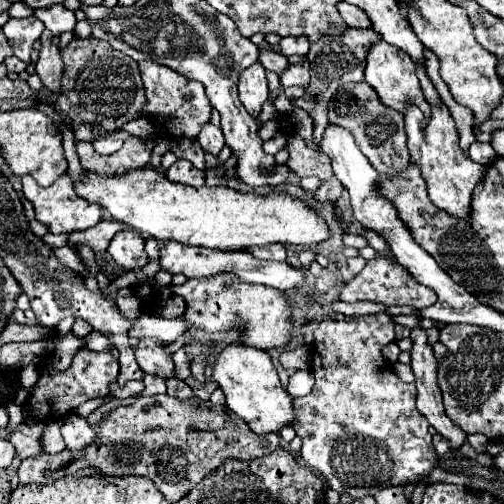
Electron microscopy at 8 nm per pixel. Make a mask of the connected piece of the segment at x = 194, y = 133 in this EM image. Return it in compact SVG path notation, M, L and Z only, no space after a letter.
M140 62L140 74L144 80L144 88L146 88L146 104L140 110L140 116L148 118L154 128L156 128L156 138L170 139L172 138L198 138L200 130L204 124L210 122L212 116L212 104L204 92L204 86L200 86L200 82L184 78L182 74L176 74L174 70L168 70L166 66L160 66L154 62L146 64Z

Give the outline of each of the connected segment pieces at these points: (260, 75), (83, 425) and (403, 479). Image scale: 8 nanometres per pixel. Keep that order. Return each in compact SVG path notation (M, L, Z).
M254 62L252 66L248 66L248 70L244 70L244 74L240 74L238 96L240 96L240 102L244 104L244 108L254 118L258 118L258 114L262 110L262 104L268 98L266 70L260 62Z
M68 414L64 418L64 426L62 426L62 436L64 442L68 444L68 448L76 450L76 448L84 448L88 444L92 444L92 438L96 436L96 432L90 428L90 424L80 418L78 414Z
M326 314L314 330L314 344L310 352L310 372L314 374L316 384L308 396L294 400L294 430L304 440L300 452L302 458L310 468L322 474L328 488L352 498L374 496L378 490L388 486L418 482L426 472L440 466L440 458L432 448L428 422L424 422L424 416L416 408L414 384L402 382L382 356L382 348L394 340L394 324L388 314Z

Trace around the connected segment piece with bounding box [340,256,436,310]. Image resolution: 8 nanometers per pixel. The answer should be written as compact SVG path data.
M378 256L376 260L370 260L364 270L360 274L356 274L356 278L352 282L348 282L340 294L342 302L358 302L358 300L370 300L370 302L380 302L386 306L412 306L416 310L432 306L436 302L436 294L434 290L428 290L426 286L420 286L418 282L414 282L412 276L408 276L408 272L404 268L400 268L398 262L394 260L386 260L382 256Z

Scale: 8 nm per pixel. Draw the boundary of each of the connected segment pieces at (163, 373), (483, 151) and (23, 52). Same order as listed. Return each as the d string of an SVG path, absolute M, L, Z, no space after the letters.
M142 338L138 342L138 346L134 348L138 366L146 374L154 374L154 376L160 376L164 380L174 378L176 374L174 374L172 354L168 354L164 350L164 346L168 346L168 344L170 342L162 342L162 340L154 340L154 338Z
M472 142L470 146L470 158L478 164L490 164L496 158L496 152L490 144L482 144L482 142Z
M30 16L30 18L22 18L22 20L8 20L2 30L4 30L14 54L26 62L26 71L30 75L35 74L35 65L31 62L32 44L42 36L44 24L40 20L36 20L36 16Z

